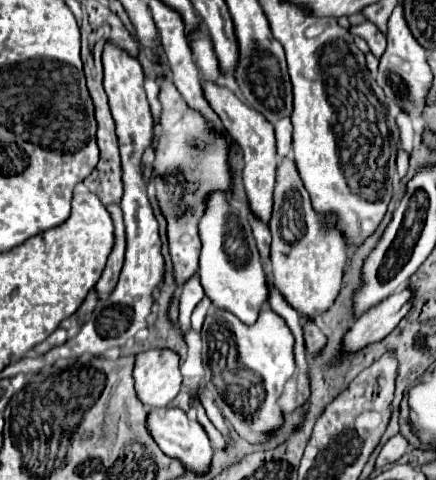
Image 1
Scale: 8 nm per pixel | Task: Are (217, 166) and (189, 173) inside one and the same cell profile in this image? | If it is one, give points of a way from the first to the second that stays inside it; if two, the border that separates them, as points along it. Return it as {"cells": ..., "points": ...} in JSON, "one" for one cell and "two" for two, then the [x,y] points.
{"cells":"one","points":[[203,166]]}

